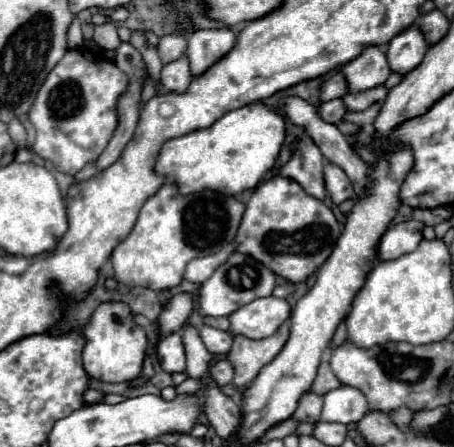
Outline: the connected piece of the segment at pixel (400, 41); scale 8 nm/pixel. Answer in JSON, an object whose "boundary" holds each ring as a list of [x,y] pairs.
{"boundary":[[[412,24],[410,28],[406,28],[404,32],[400,32],[388,42],[386,56],[394,72],[408,74],[422,62],[426,50],[428,50],[428,42],[424,34],[416,24]]]}

